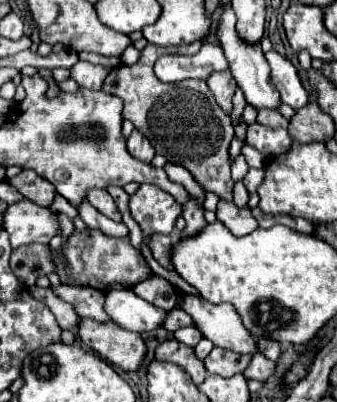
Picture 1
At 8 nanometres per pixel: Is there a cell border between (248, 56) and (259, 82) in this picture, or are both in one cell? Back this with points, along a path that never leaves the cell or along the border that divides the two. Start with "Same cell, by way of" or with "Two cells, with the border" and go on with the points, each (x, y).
Same cell, by way of (258, 64), (260, 77)

